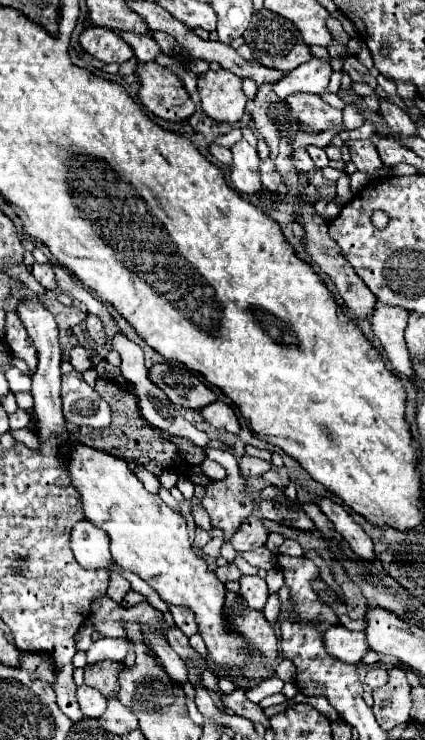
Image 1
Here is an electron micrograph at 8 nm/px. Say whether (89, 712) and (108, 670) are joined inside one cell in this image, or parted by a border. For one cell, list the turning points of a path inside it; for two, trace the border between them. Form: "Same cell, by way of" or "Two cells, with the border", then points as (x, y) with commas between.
Two cells, with the border (83, 685), (95, 688), (96, 690), (98, 690), (98, 692), (100, 692), (100, 694), (103, 694), (109, 701)

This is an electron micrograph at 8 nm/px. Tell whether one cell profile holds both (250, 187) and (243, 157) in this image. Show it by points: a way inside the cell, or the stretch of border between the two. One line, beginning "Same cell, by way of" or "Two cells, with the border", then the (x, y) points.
Same cell, by way of (245, 172)

